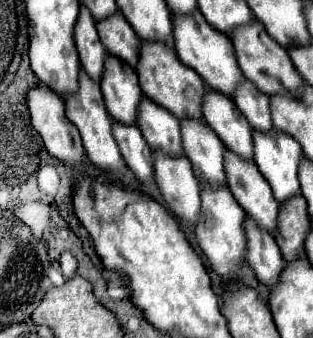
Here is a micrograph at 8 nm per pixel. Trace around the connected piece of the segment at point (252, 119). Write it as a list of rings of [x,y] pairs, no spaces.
[[[243,81],[243,85],[235,93],[235,105],[239,111],[247,117],[249,125],[259,131],[259,133],[269,133],[273,131],[273,121],[271,121],[271,107],[269,107],[269,97],[259,93],[251,81]]]

